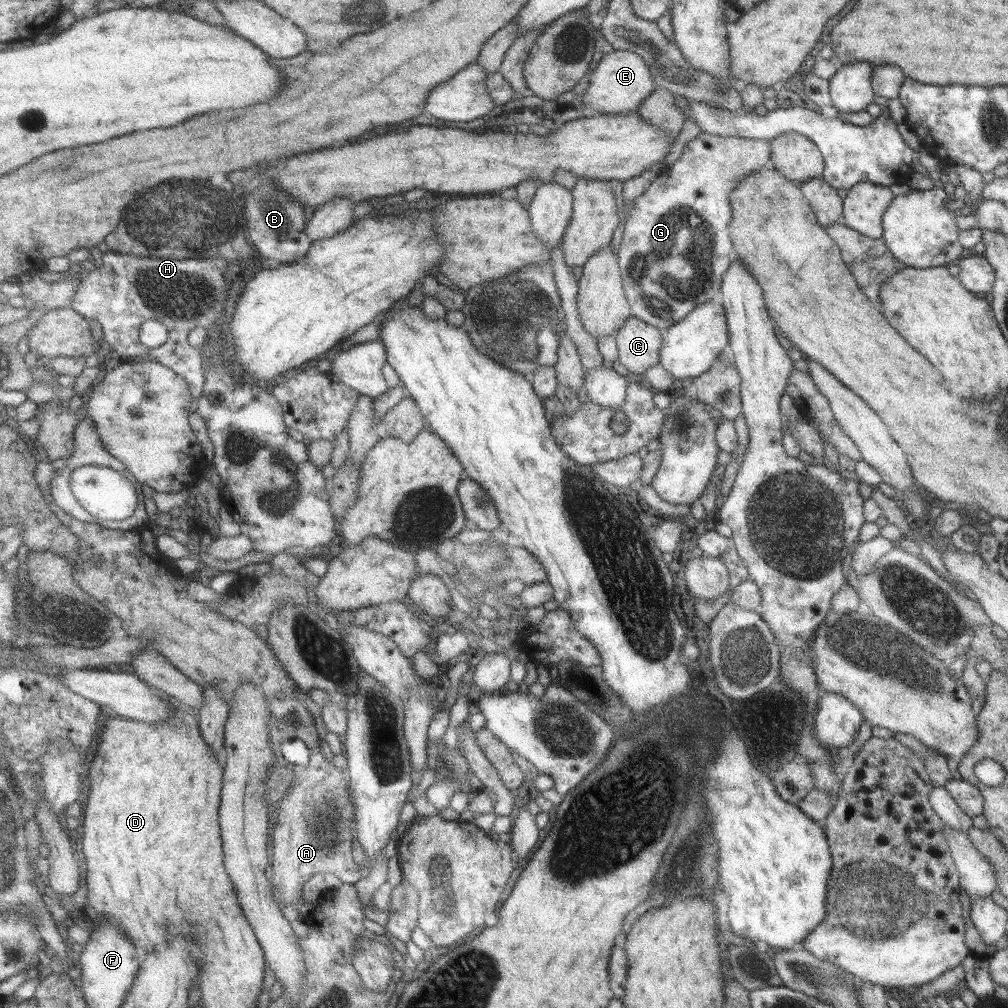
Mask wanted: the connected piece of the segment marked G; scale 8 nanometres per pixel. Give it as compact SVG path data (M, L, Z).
M701 131L694 139L684 144L682 153L679 158L669 167L665 168L649 184L647 190L637 196L632 201L632 207L626 211L626 223L622 231L622 239L618 247L618 266L622 275L623 294L626 294L627 304L630 306L630 317L637 318L641 322L645 322L647 326L653 326L660 332L664 332L669 326L683 320L685 316L695 306L711 300L715 304L720 302L720 282L723 273L727 270L730 263L728 255L731 253L731 238L729 238L729 222L731 222L732 214L730 207L730 194L736 189L739 181L743 180L747 175L753 174L761 169L761 167L770 158L770 141L761 141L746 139L741 137L719 136Z

